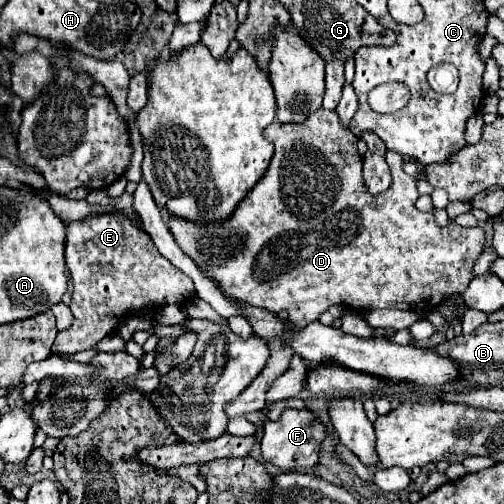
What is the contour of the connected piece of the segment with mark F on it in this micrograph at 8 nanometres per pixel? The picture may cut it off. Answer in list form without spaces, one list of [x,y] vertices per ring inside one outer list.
[[[285,408],[277,422],[271,422],[271,420],[265,422],[265,436],[261,440],[261,452],[263,452],[263,458],[271,462],[273,466],[279,466],[281,470],[297,472],[297,470],[305,470],[317,464],[321,444],[327,436],[329,436],[327,426],[321,424],[311,410]]]

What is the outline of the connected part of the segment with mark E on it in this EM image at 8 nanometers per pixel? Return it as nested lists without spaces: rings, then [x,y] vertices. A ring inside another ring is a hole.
[[[109,212],[87,216],[67,226],[65,258],[73,278],[71,312],[75,322],[69,330],[57,334],[55,354],[89,350],[133,312],[145,306],[185,304],[195,294],[191,278],[163,258],[147,232],[135,228],[127,218],[125,212]]]

